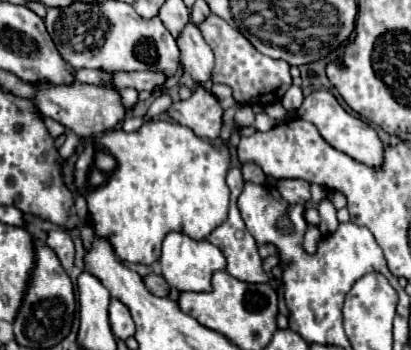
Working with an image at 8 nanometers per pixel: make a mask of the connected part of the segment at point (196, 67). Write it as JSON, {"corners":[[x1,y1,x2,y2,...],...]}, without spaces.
{"corners":[[188,21,182,29,182,35,178,35,178,49,182,53,184,69,192,75,196,83,206,83,210,79,210,71,214,67,214,53,204,41,200,29]]}

